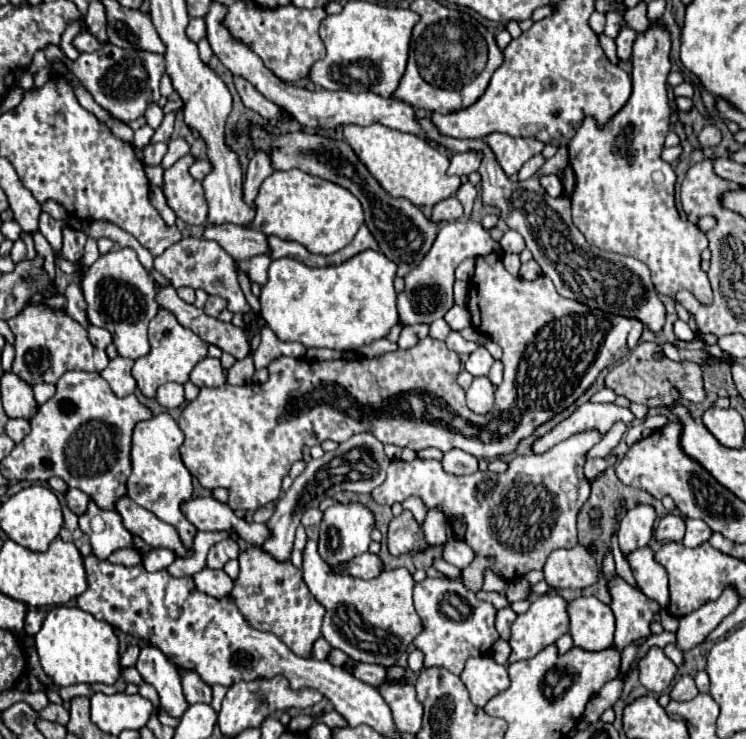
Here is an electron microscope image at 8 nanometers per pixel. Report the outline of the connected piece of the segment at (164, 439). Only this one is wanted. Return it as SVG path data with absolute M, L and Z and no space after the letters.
M169 413L153 415L149 421L141 421L135 425L133 431L133 443L131 443L131 477L127 481L127 497L141 507L147 507L151 513L155 513L161 521L173 525L183 543L191 547L195 527L183 517L179 511L179 503L185 499L191 499L191 473L183 465L179 457L179 445L183 443L183 431L173 421Z

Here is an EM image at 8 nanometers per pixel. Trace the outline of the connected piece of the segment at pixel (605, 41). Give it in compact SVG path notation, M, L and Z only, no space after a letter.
M604 33L598 35L598 38L605 55L607 55L607 58L613 64L617 64L619 59L616 54L615 40L606 36Z

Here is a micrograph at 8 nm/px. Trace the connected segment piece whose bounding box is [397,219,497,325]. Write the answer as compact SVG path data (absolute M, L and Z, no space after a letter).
M449 221L439 227L439 235L433 241L431 251L423 257L423 261L405 277L405 289L397 297L397 311L405 325L413 323L433 323L435 319L441 319L447 309L453 305L453 271L457 265L473 255L485 255L489 251L497 249L497 243L489 237L489 233L481 227L481 223L475 221Z

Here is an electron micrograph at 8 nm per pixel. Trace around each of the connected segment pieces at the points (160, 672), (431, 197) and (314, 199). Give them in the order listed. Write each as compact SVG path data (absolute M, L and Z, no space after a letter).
M145 645L139 653L135 667L137 667L141 679L157 689L161 707L171 717L181 717L185 713L185 709L189 707L189 703L183 697L177 667L167 659L167 655L163 655L163 651L159 651L157 647Z
M375 123L369 127L347 125L343 129L343 137L391 197L405 197L415 207L433 207L435 203L455 195L461 187L459 177L447 175L449 157L431 149L419 135L401 133Z
M299 169L273 171L261 185L255 199L257 215L253 219L253 229L261 229L265 235L277 235L287 241L297 241L305 245L311 253L331 255L351 243L355 231L363 225L361 203L351 191L329 183L321 177L307 175Z

